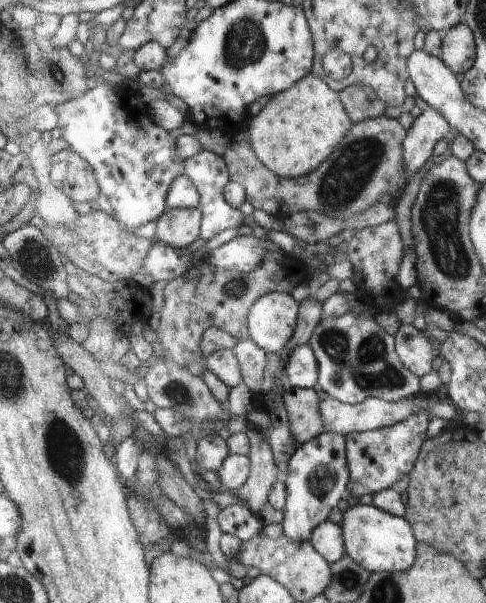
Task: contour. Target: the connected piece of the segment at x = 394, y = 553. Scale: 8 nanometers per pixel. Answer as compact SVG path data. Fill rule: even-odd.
M357 503L343 508L343 537L346 538L347 556L370 572L407 571L417 559L418 540L413 526L404 516L395 516L373 504Z

